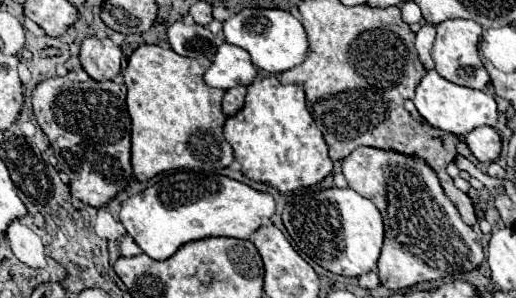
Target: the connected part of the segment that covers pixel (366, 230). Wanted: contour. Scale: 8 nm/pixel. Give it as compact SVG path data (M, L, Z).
M351 188L295 192L283 210L283 224L297 248L333 274L361 276L377 268L383 246L383 218L371 200Z

